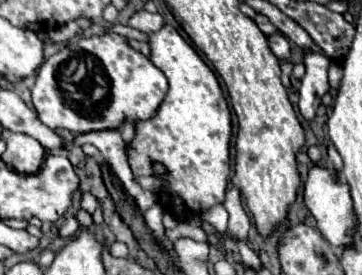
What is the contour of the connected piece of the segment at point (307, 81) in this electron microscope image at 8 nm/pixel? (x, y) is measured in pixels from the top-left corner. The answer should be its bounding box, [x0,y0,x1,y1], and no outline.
[298,52,330,122]

